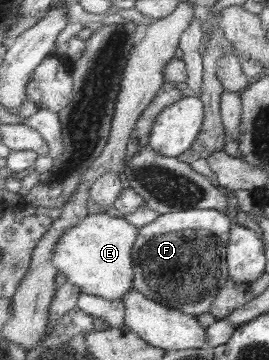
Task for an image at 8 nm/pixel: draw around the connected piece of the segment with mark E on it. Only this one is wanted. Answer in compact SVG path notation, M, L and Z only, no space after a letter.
M91 214L79 225L68 229L57 244L55 265L67 281L80 287L83 294L95 294L108 300L123 300L134 288L134 245L140 227L127 218L109 214Z

